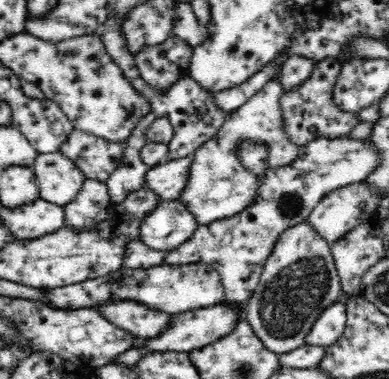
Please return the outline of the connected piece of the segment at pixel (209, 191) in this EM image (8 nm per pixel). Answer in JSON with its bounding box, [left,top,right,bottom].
[178,78,301,225]

